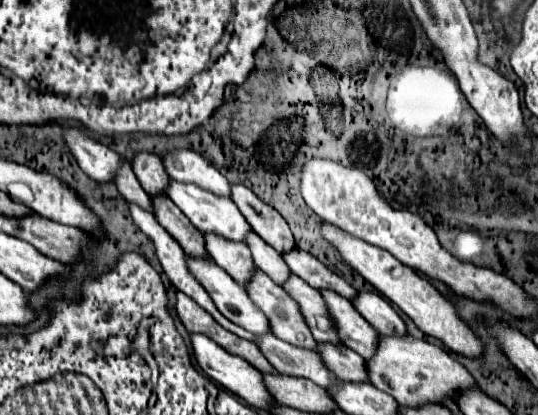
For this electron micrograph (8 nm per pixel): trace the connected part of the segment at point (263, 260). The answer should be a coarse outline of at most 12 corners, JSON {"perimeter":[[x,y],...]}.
{"perimeter":[[249,234],[249,246],[257,268],[283,286],[291,274],[281,254],[257,234]]}

